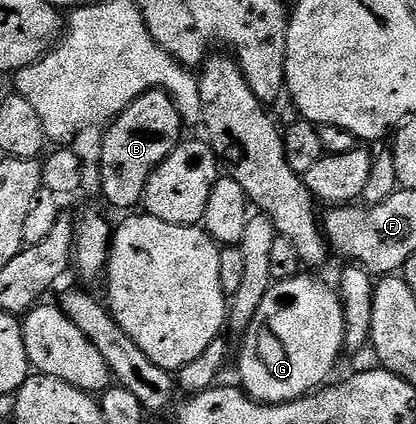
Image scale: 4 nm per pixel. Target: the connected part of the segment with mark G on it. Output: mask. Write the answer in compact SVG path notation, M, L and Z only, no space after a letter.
M300 276L290 278L284 282L276 282L269 288L269 292L265 292L265 300L261 300L261 304L257 308L257 316L253 320L253 324L248 328L246 334L242 335L241 342L243 347L237 350L237 358L239 354L239 378L242 389L246 390L250 398L254 398L256 402L292 402L303 395L312 393L316 388L322 387L328 381L327 378L331 374L331 369L335 366L335 361L339 358L339 353L344 353L343 337L345 336L345 316L343 315L343 306L340 297L334 289L331 290L319 278L306 278Z

